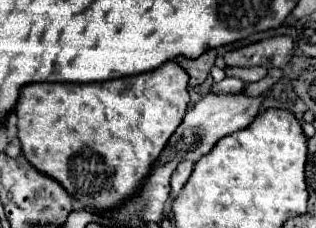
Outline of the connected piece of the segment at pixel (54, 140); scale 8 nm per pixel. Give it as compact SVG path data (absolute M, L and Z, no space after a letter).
M168 60L156 70L88 84L52 84L34 82L20 88L16 114L18 114L18 138L22 152L40 172L56 178L72 194L72 198L92 210L106 210L124 200L124 194L140 184L140 178L148 174L152 162L174 134L188 108L188 74L176 62Z

